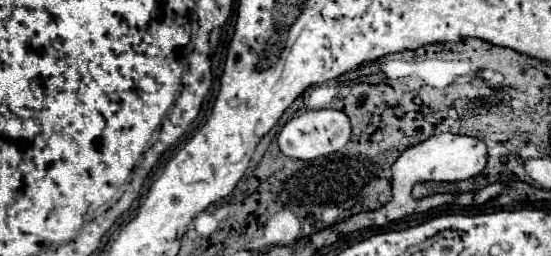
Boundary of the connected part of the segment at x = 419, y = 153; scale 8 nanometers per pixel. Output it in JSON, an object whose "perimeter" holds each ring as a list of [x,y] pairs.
{"perimeter":[[[452,133],[434,135],[428,141],[408,147],[392,165],[392,191],[396,197],[396,219],[412,215],[416,199],[412,199],[412,187],[420,181],[462,181],[476,177],[486,167],[486,145],[476,137],[462,137]]]}

